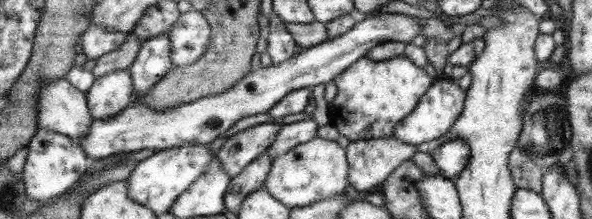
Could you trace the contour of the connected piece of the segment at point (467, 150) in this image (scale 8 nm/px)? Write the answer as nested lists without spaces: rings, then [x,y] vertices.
[[[464,138],[445,142],[431,153],[437,169],[441,169],[440,175],[454,181],[459,173],[467,169],[469,159],[472,158],[471,146],[464,141]]]

